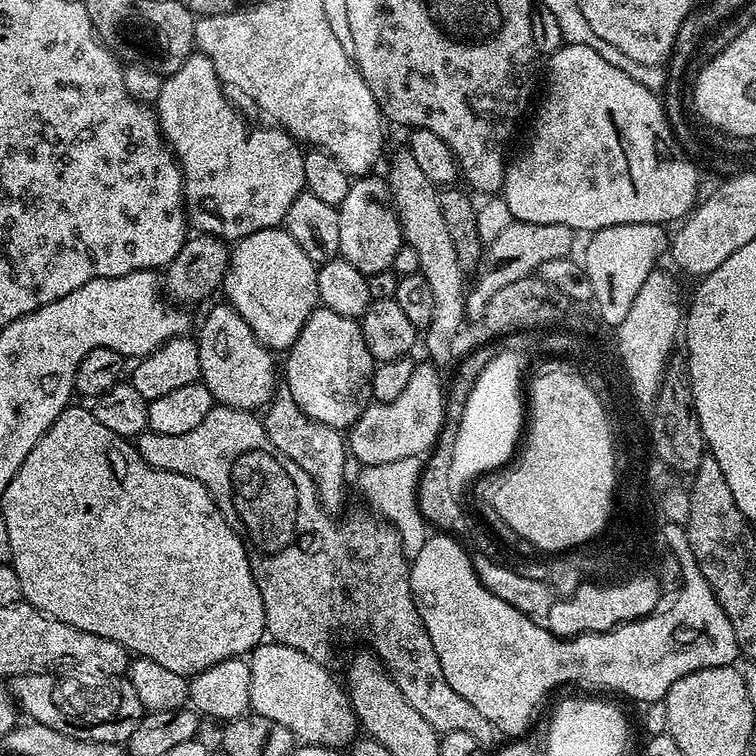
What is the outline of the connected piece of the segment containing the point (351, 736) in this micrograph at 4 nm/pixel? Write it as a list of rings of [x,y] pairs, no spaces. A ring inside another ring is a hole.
[[[261,642],[250,653],[251,711],[270,718],[278,726],[286,726],[297,741],[320,744],[323,748],[347,749],[357,739],[358,721],[347,691],[324,669],[319,660],[312,660],[290,646]]]

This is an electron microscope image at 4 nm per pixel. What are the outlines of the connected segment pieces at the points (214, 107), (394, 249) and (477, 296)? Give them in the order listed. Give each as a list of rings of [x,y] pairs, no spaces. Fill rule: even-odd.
[[[199,54],[188,56],[177,72],[161,83],[160,97],[154,102],[154,111],[160,134],[180,165],[184,179],[184,215],[187,223],[196,227],[197,233],[235,242],[258,230],[283,225],[286,210],[290,210],[294,198],[305,191],[301,145],[279,126],[248,128],[249,121],[224,97],[210,58]]]
[[[376,174],[353,179],[349,183],[346,198],[342,198],[338,207],[340,209],[338,214],[338,242],[340,243],[342,259],[350,262],[350,266],[358,266],[358,270],[362,270],[367,277],[391,268],[394,262],[394,254],[398,254],[402,243],[402,235],[399,218],[393,208],[392,194],[387,183],[381,177],[379,180]]]
[[[513,222],[487,245],[482,257],[482,263],[475,273],[476,289],[469,291],[465,299],[465,310],[469,321],[479,321],[486,310],[486,302],[494,298],[497,290],[502,286],[510,286],[510,282],[518,282],[518,278],[533,275],[542,262],[550,262],[550,258],[562,258],[573,250],[573,229],[564,224],[522,224]]]

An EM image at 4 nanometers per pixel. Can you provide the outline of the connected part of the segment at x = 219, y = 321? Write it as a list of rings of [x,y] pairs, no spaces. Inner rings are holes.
[[[219,303],[207,314],[200,334],[196,336],[200,380],[210,390],[217,405],[255,413],[271,404],[275,395],[278,370],[274,368],[274,356],[264,344],[258,342],[250,326],[230,304]]]

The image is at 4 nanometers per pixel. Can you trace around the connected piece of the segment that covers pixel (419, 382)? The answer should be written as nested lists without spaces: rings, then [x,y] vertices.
[[[431,362],[417,363],[406,390],[394,402],[369,403],[368,408],[352,423],[346,436],[349,453],[361,460],[361,465],[396,462],[398,458],[423,457],[436,443],[444,425],[446,384],[440,381],[441,369]]]

